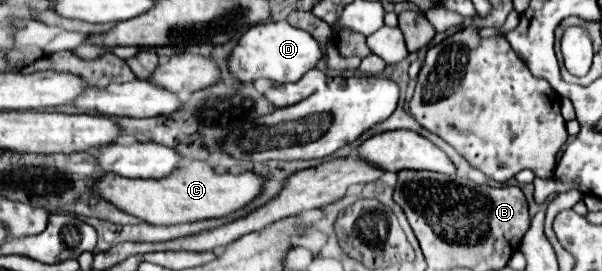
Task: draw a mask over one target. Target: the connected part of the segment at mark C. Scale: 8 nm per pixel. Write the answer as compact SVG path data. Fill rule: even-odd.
M189 162L181 172L173 172L173 176L167 176L165 180L143 180L143 178L125 178L119 174L107 174L101 178L101 194L111 202L117 204L123 212L131 212L131 216L137 216L145 220L147 224L155 226L167 226L167 224L185 224L185 222L199 222L207 218L223 218L229 216L247 204L251 204L255 198L261 196L265 188L265 176L255 172L243 172L243 174L217 174L209 164L205 162Z

